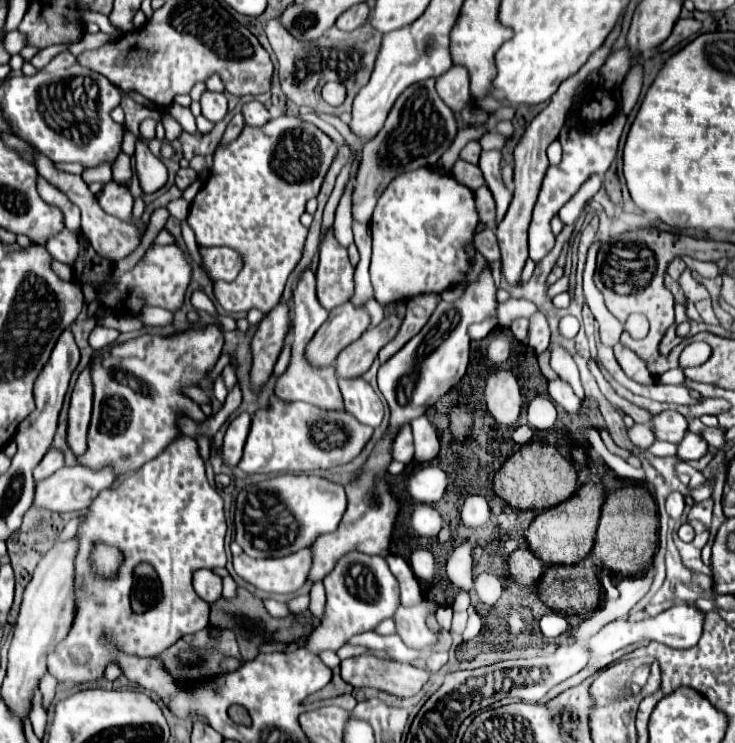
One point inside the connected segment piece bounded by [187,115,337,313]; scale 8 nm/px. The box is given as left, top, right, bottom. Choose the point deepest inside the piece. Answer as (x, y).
(259, 185)

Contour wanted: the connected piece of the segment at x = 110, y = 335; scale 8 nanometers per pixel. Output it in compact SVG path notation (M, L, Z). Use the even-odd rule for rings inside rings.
M95 327L89 335L89 345L97 351L97 349L103 349L111 343L115 343L119 337L119 331L117 329L109 329L109 327Z

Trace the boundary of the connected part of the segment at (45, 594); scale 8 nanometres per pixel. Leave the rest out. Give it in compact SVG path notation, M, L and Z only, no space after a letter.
M77 539L55 545L37 565L31 583L23 593L21 611L15 625L15 635L9 647L9 667L3 681L3 699L17 717L25 717L31 709L33 687L39 683L41 675L47 671L45 655L53 649L73 623L73 559L77 553Z

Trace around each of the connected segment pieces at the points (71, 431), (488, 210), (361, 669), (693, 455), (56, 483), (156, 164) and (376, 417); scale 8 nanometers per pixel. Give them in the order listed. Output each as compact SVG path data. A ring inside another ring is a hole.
M85 367L79 373L75 389L71 393L69 405L69 419L67 419L67 445L75 455L85 451L85 435L91 419L91 405L93 405L93 381L91 381L91 367Z
M479 187L475 191L475 205L477 205L477 213L479 213L479 221L483 225L491 225L493 223L493 215L495 215L495 203L491 197L489 187Z
M359 655L341 661L341 677L353 687L377 687L393 695L409 697L421 689L429 673L409 669L401 663L389 663L375 659L373 655ZM417 675L417 679L415 679Z
M687 433L683 441L677 445L677 457L681 457L683 461L701 459L705 451L707 451L707 443L699 435L693 435L693 433Z
M61 467L57 473L51 477L43 479L41 483L35 485L35 499L33 507L45 509L45 511L55 511L55 513L65 513L65 511L85 511L89 503L105 489L115 483L113 475L109 471L89 471L87 467Z
M137 137L135 141L135 167L137 167L141 189L145 193L153 193L165 185L167 169L163 161L149 151L149 147L141 137Z
M361 377L357 379L339 379L339 389L345 399L345 409L357 417L359 423L369 425L369 427L379 427L383 421L383 403L373 391L373 387L363 381Z

